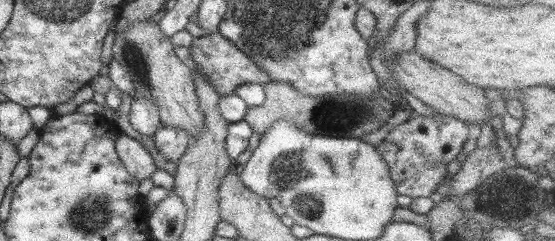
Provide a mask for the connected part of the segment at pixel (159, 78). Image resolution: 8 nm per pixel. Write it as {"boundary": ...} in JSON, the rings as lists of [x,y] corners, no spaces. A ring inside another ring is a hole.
{"boundary":[[[151,19],[139,22],[135,26],[128,27],[125,31],[115,31],[115,42],[112,47],[113,58],[121,64],[126,70],[127,75],[131,78],[132,86],[135,88],[135,98],[149,99],[155,102],[155,106],[159,108],[159,120],[161,120],[161,127],[163,124],[171,126],[171,128],[181,128],[185,130],[192,138],[201,134],[203,130],[203,120],[205,120],[205,113],[199,105],[199,99],[196,87],[194,86],[194,74],[190,66],[185,65],[175,52],[172,41],[161,32],[158,23]]]}

